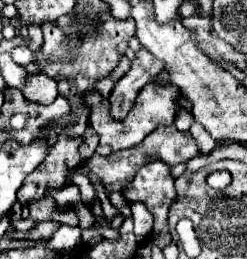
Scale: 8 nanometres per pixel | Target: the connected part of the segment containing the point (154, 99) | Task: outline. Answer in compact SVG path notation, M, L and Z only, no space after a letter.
M150 82L148 86L144 86L144 90L140 90L132 110L128 112L126 120L122 120L122 122L116 122L116 120L112 120L108 116L108 100L102 98L100 92L96 92L96 90L86 92L82 102L90 110L88 124L98 132L100 144L108 144L112 150L126 150L126 148L132 148L134 144L140 144L156 126L172 124L174 122L176 114L180 112L180 90L176 90L172 84Z

